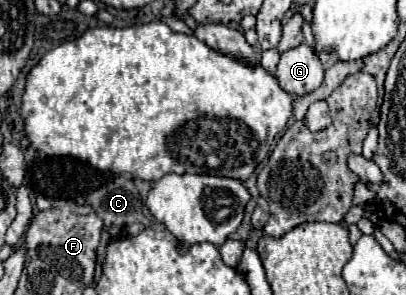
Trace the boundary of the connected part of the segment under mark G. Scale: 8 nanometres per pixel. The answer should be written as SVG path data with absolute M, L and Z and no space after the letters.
M303 42L281 54L277 64L277 80L283 90L295 96L303 96L323 82L323 64L317 54Z

